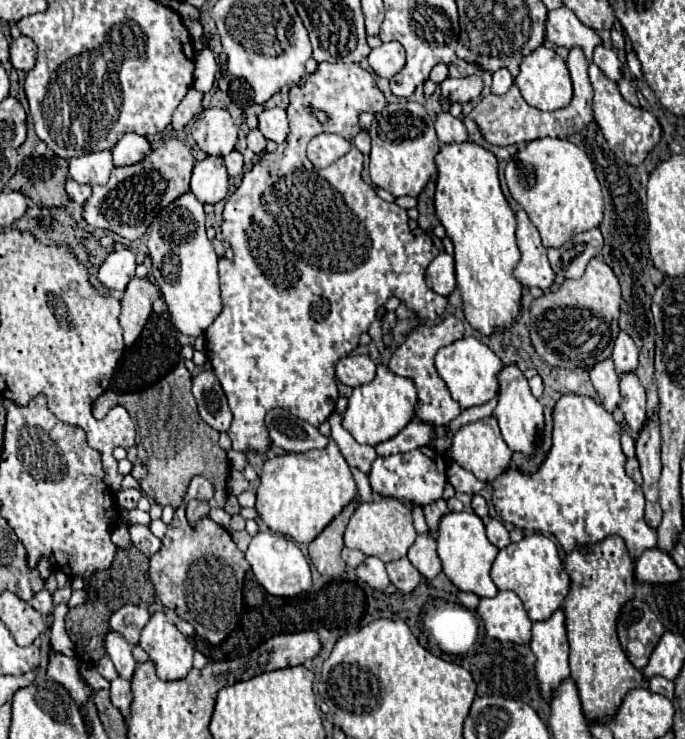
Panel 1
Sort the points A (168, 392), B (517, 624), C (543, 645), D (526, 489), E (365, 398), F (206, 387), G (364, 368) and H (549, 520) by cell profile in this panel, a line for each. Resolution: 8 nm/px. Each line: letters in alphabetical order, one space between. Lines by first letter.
A
B
C
D H
E
F
G

